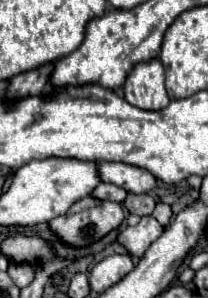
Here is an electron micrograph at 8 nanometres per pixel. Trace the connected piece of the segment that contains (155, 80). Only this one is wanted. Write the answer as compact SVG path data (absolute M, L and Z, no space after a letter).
M158 59L136 63L128 73L122 89L124 99L140 109L156 111L164 109L164 105L170 103L168 93L164 89L164 67Z

